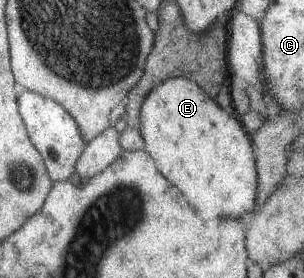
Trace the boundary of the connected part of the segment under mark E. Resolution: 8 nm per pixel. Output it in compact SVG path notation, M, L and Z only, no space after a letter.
M177 76L161 81L145 95L139 111L139 128L143 150L153 158L157 170L189 200L189 206L201 220L221 216L248 219L255 207L257 172L250 136L238 115L230 115L215 100L211 100L188 76Z

